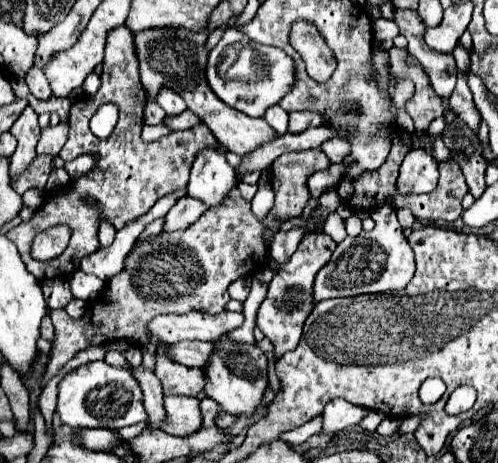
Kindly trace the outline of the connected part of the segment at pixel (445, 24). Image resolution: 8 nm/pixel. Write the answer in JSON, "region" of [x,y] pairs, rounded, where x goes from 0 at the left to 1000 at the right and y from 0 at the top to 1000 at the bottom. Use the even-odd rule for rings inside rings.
{"region":[[[942,2],[926,11],[906,11],[902,19],[894,19],[890,45],[878,58],[853,63],[849,84],[857,102],[894,119],[910,114],[910,102],[918,97],[922,80],[930,76],[930,67],[946,45],[946,24],[950,24],[950,11]]]}

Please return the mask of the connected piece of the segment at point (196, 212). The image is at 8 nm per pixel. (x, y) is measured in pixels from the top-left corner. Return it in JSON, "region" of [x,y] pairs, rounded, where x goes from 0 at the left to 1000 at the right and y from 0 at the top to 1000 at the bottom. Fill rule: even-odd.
{"region":[[[363,425],[331,464],[327,477],[327,499],[323,503],[343,503],[343,499],[359,499],[359,495],[376,495],[384,490],[416,451],[408,451],[408,443],[400,443],[400,434],[384,430],[384,425]]]}

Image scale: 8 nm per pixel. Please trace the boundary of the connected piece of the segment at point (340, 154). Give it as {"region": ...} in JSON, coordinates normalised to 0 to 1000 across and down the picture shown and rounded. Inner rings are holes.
{"region":[[[657,300],[645,322],[653,326],[653,335],[665,343],[665,352],[685,352],[689,339],[701,330],[701,313],[689,300]]]}

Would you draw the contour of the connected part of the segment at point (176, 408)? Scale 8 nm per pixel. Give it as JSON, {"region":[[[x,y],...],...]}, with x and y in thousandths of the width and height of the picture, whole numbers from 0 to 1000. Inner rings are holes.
{"region":[[[359,853],[331,857],[335,909],[327,914],[327,931],[355,944],[376,944],[396,935],[408,922],[400,870],[404,866],[396,857],[359,857]]]}

